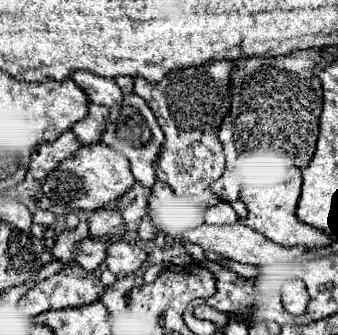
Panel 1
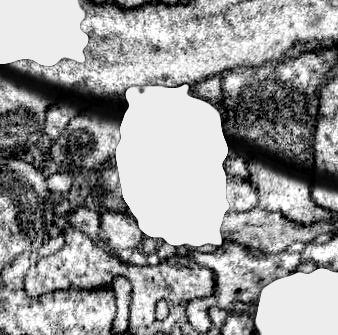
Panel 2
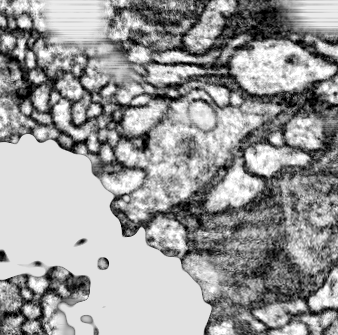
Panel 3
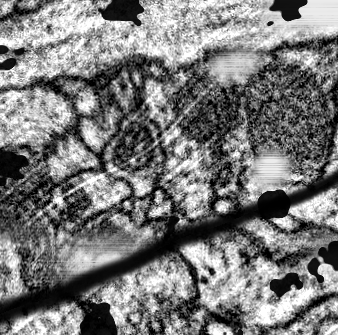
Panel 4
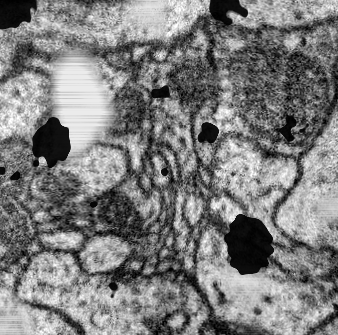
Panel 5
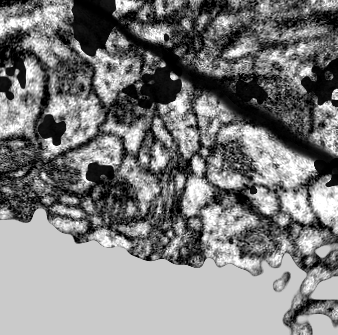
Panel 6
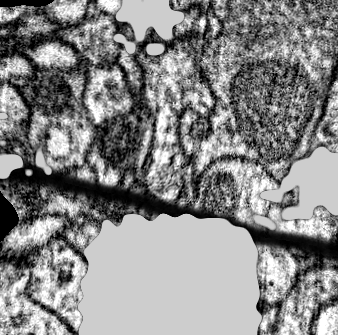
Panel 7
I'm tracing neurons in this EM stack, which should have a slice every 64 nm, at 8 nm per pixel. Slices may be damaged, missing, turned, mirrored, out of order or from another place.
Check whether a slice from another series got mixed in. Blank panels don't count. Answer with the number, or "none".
3

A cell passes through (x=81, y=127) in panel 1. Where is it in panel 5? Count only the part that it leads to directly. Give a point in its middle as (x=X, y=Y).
(x=108, y=83)

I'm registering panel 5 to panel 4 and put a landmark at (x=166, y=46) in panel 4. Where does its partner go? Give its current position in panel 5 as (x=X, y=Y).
(x=165, y=36)

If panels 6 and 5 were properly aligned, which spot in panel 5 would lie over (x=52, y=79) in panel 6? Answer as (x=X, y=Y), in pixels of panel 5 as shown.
(x=46, y=84)

